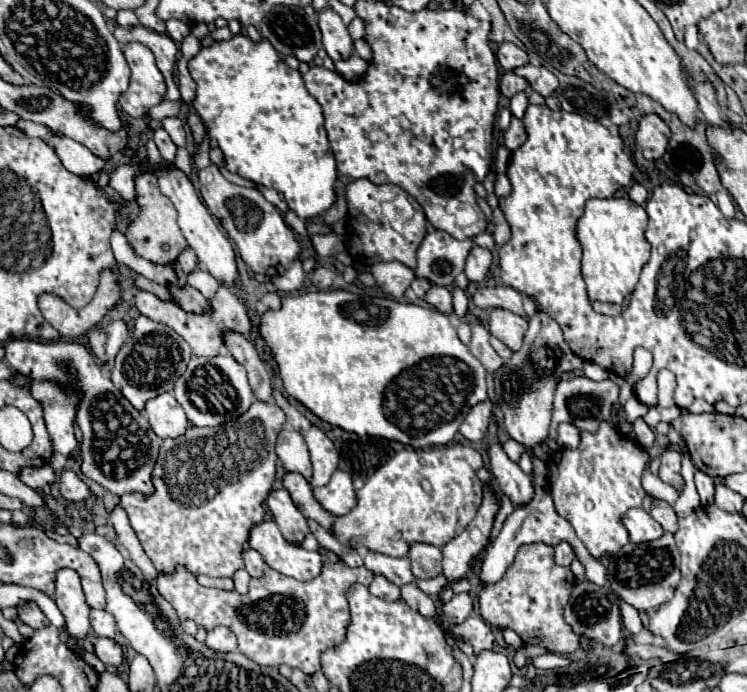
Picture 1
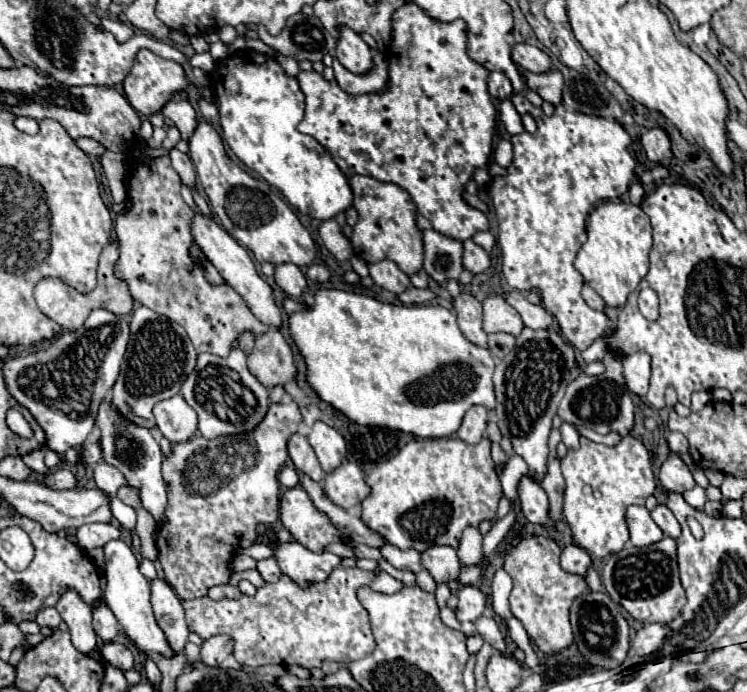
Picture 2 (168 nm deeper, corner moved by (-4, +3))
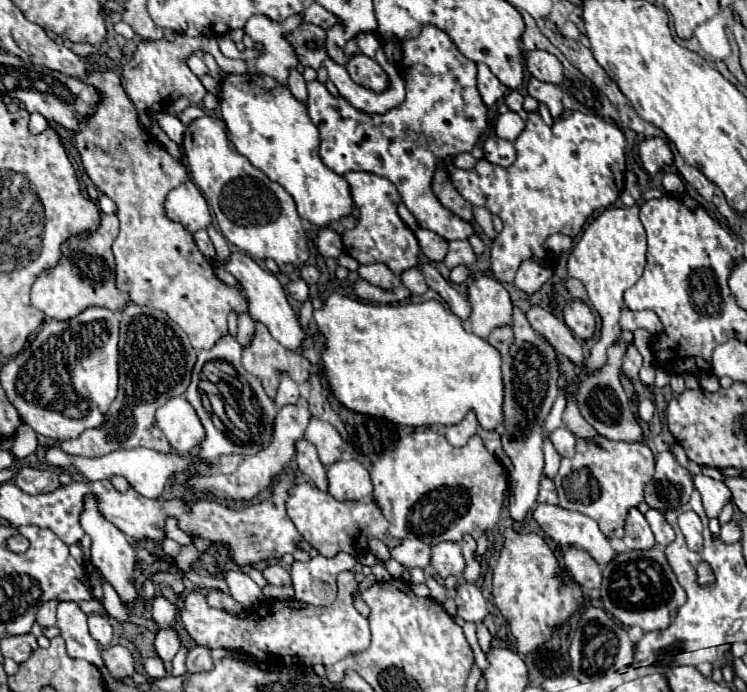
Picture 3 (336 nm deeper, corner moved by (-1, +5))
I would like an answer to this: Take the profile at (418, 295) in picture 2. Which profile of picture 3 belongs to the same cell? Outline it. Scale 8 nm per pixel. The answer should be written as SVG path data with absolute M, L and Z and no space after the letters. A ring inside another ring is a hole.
M358 280L354 286L354 294L362 300L370 300L376 304L394 304L394 302L402 302L410 296L410 292L406 290L406 286L398 286L392 290L382 290L378 286L372 286L366 280Z

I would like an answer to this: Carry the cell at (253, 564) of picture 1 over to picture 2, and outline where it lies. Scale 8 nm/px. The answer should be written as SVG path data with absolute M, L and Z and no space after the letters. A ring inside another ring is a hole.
M275 558L259 560L259 562L257 562L257 570L259 570L259 574L261 574L261 578L263 578L265 582L277 582L279 576L281 576L281 570L279 570Z

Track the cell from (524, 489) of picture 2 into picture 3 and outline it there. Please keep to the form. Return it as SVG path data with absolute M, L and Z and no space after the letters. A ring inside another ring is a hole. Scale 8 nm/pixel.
M538 504L532 514L540 528L554 542L562 546L578 546L590 552L590 556L600 564L610 564L614 560L616 550L610 546L610 540L600 532L596 520L580 512L570 512L550 504Z

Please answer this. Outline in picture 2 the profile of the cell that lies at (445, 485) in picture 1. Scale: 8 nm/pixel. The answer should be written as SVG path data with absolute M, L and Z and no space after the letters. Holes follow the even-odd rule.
M459 438L411 440L391 460L374 464L371 474L367 476L371 494L361 502L361 520L385 542L401 550L415 548L423 552L425 548L431 548L435 544L447 544L451 548L457 548L461 534L467 526L479 526L479 522L491 520L495 516L499 498L503 494L489 448L489 438L483 438L477 444L465 444Z

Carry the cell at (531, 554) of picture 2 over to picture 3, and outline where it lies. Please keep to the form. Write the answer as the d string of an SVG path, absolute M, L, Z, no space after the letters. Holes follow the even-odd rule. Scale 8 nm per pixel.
M512 528L504 532L504 548L494 568L494 600L502 616L510 624L516 638L516 650L528 654L550 638L554 626L568 620L568 616L584 602L578 584L562 576L554 552L538 534L518 534Z

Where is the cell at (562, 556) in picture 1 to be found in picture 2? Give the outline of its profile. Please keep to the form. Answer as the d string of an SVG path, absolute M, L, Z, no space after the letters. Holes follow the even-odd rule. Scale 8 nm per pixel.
M569 544L563 548L563 552L561 552L561 568L563 570L583 576L589 566L591 566L591 558L583 548L579 548L575 544Z

